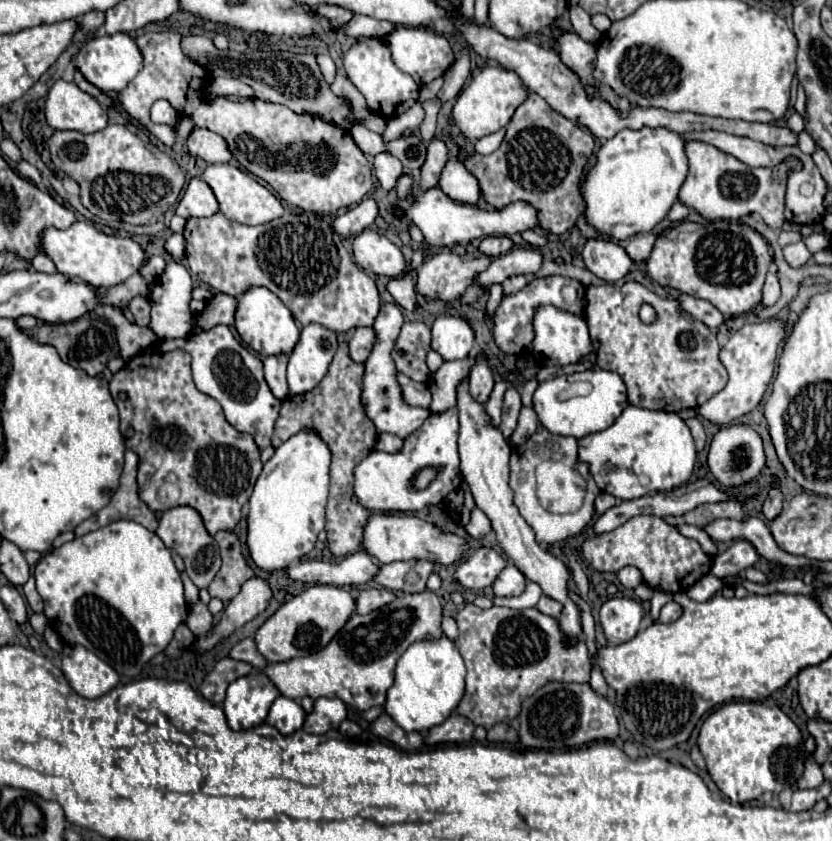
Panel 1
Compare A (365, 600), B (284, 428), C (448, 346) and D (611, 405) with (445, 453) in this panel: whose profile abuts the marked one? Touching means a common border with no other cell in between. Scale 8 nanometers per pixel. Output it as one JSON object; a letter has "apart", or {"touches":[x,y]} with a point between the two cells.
{"A":"apart","B":{"touches":[352,481]},"C":"apart","D":"apart"}

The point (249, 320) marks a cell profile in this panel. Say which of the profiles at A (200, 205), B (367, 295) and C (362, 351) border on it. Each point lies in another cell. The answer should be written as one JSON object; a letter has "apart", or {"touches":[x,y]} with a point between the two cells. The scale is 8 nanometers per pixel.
{"A":"apart","B":{"touches":[278,298]},"C":"apart"}

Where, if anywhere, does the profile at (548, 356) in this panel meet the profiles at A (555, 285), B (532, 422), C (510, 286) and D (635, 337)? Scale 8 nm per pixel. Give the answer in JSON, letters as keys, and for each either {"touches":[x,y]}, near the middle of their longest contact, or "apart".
{"A":{"touches":[534,313]},"B":"apart","C":"apart","D":{"touches":[588,329]}}

